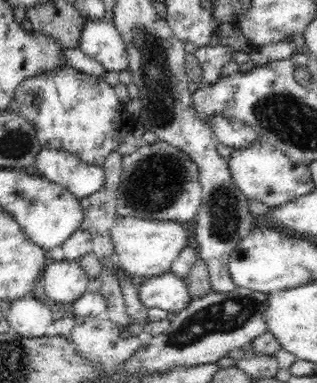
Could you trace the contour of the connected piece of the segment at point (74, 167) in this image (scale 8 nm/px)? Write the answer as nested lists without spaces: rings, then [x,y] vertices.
[[[42,148],[35,157],[34,172],[42,177],[61,184],[77,199],[88,198],[101,189],[105,181],[103,167],[81,162],[69,151],[57,151]]]

